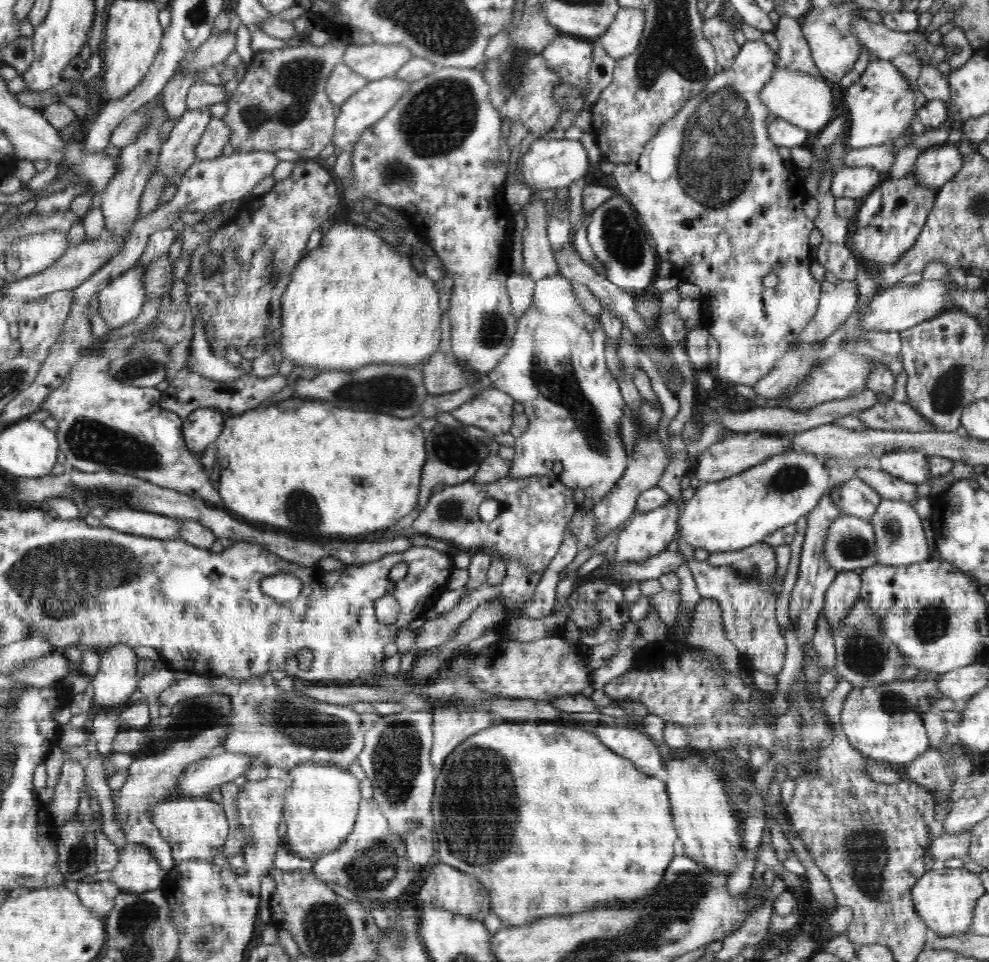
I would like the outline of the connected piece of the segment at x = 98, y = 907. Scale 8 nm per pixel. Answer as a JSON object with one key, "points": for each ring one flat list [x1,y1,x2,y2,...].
{"points":[[88,880,72,884,81,903,99,917,106,917,114,908,116,897,122,892,112,881,96,882]]}

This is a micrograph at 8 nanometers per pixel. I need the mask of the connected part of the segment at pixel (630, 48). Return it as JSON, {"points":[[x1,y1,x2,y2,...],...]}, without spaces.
{"points":[[620,7,612,24,598,40,612,58,621,59,638,48,644,24,646,24,646,19,642,10]]}

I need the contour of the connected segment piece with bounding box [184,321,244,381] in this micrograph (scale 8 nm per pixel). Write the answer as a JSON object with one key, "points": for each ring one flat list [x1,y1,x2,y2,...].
{"points":[[199,321,195,324,194,329,188,366,184,368,210,380,233,381,244,376,244,372,240,367,228,363,226,358,218,358,218,356,212,354,205,330]]}

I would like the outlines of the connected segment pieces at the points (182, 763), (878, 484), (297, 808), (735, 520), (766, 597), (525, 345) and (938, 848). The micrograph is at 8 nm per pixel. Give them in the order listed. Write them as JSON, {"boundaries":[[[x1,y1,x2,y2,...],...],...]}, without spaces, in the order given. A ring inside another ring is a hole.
{"boundaries":[[[212,693,188,697,176,704,169,716,150,720,143,729,123,729,114,737,113,752,132,756,126,782,117,794,111,792,115,822,121,827,127,843,146,846,165,871,175,866,174,859,170,845,162,839,158,827,152,821,152,808,156,802,162,802,173,794,175,782,188,765,206,758,216,746,223,746,231,712,230,697,226,695]],[[878,466,858,468,856,476,876,490,882,498,903,500,913,505,916,502,914,500,916,500,917,484,894,478,891,474,882,471]],[[306,761,294,766,288,771,287,786,284,792,283,821,287,826,287,833,283,845,291,853,302,858,316,859,323,854,338,849,351,834,359,812,359,804,363,799,360,796,360,781,350,771,330,763]],[[796,450,775,454,740,474,718,482,702,483,693,497,684,502,677,533,694,549,703,548,710,554,745,549,762,543,775,530,798,522,802,516,814,510,831,486,827,467,817,455]],[[790,545,774,546,774,552,778,562,778,574,776,582,772,582,770,586,763,586,760,581,739,576,728,566,711,566,707,560,698,562,694,558,688,568,696,581,701,599,718,601,726,638,736,645,747,666,776,678,784,666,786,642,779,621,776,620,775,585,783,584,786,578,791,559]],[[555,274,535,281,532,304,518,319,510,350,506,350,507,354,488,376,494,387,524,405,523,412,529,422,526,431,515,440,515,456,507,472,509,478,547,474,542,466,544,461,558,460,563,466,558,480,572,492,579,488,585,500,594,504,600,502,622,478,630,463,630,456,620,437,620,420,626,404,620,383,606,367,606,339,603,326,578,301,566,277]],[[964,831,961,833,946,833,938,838,933,838,930,846,930,855,932,861,938,866,944,863,948,858,966,859,970,852,972,833]]]}

